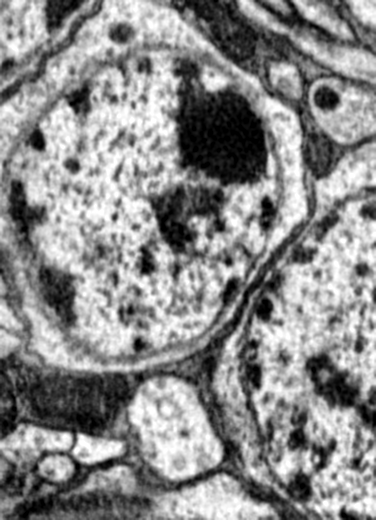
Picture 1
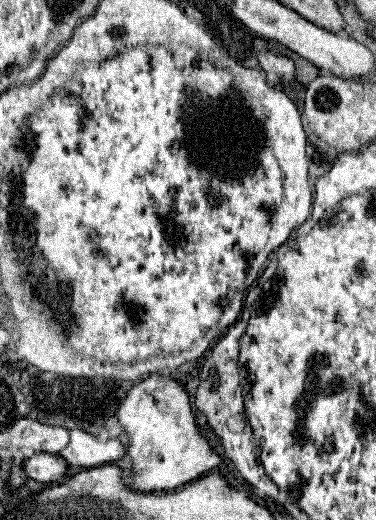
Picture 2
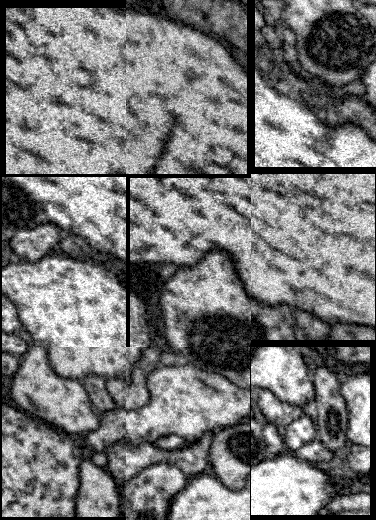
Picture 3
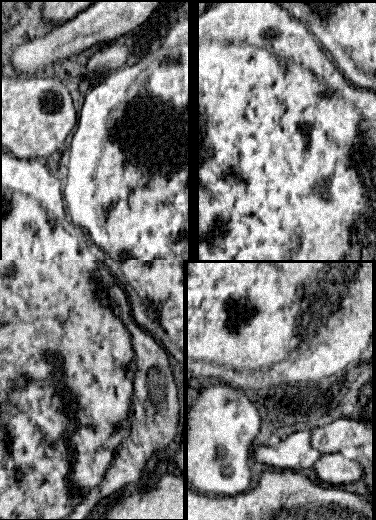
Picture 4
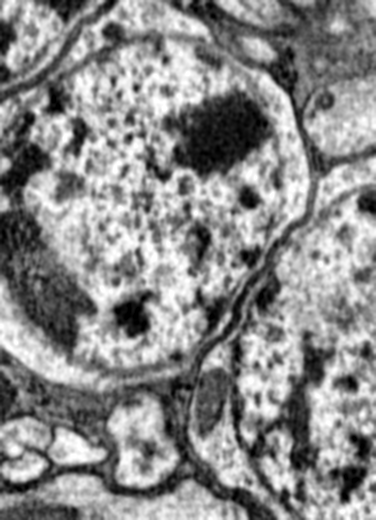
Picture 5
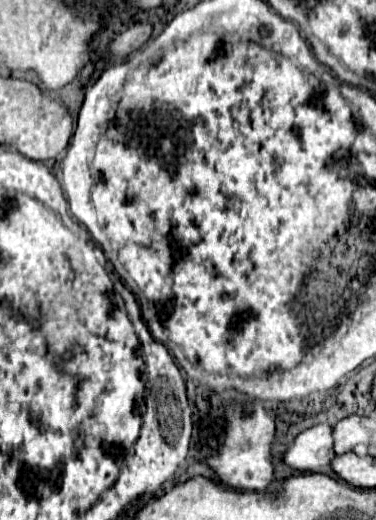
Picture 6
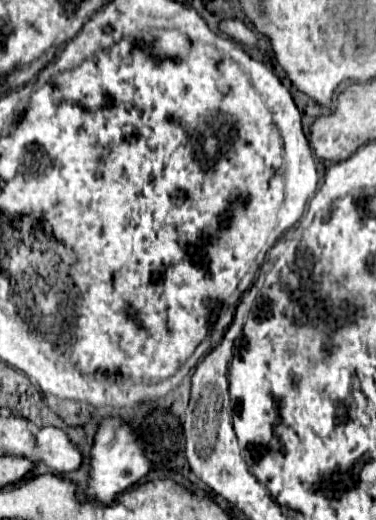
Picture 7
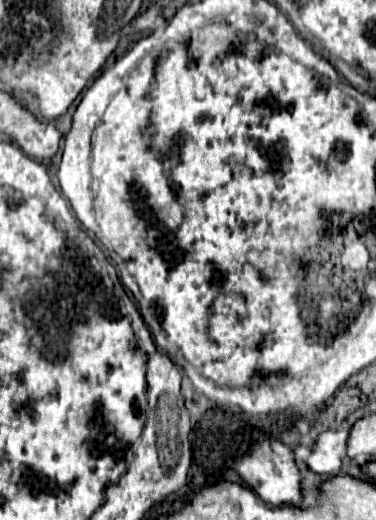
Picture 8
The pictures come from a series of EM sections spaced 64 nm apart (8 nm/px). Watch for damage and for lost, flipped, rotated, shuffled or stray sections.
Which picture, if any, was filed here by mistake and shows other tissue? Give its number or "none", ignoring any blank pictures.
3

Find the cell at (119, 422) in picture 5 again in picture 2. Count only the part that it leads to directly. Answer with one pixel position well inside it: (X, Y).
(168, 450)

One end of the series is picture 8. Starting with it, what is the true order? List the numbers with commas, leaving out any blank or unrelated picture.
8, 7, 6, 5, 4, 2, 1

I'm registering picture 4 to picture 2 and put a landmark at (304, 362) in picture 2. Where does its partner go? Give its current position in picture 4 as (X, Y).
(66, 360)

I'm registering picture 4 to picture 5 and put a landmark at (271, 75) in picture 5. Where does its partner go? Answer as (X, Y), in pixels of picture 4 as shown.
(105, 77)

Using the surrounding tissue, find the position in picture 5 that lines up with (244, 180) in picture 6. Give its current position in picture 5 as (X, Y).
(131, 180)

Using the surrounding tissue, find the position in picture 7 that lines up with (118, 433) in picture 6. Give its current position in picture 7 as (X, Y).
(257, 433)

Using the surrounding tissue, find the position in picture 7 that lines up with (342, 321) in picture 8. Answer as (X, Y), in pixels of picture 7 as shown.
(33, 321)

